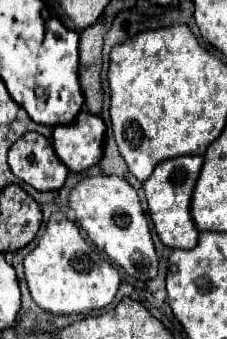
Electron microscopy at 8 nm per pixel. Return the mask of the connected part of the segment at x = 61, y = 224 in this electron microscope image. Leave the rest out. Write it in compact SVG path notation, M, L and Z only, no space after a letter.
M62 211L50 215L44 235L24 259L24 269L32 299L38 307L54 315L102 309L112 303L120 285L118 271L98 255L98 251L82 237L78 225Z

